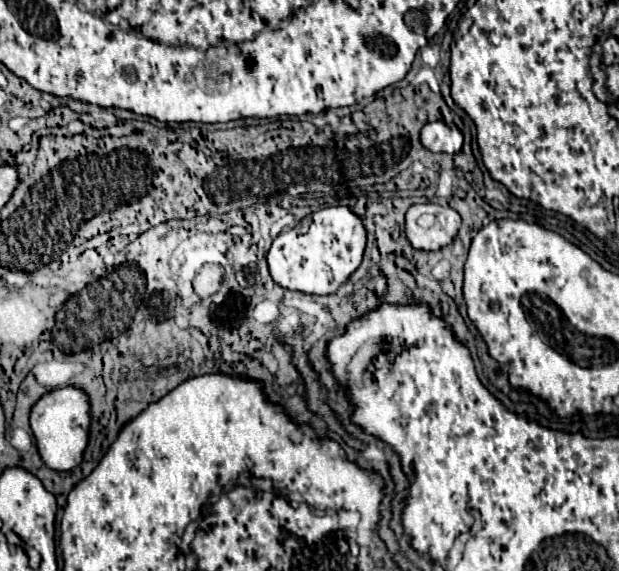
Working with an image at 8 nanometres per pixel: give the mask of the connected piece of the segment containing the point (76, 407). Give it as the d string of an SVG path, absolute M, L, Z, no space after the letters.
M68 385L44 393L30 411L30 429L36 437L36 447L42 461L54 471L70 471L82 463L90 435L90 399L82 387Z

